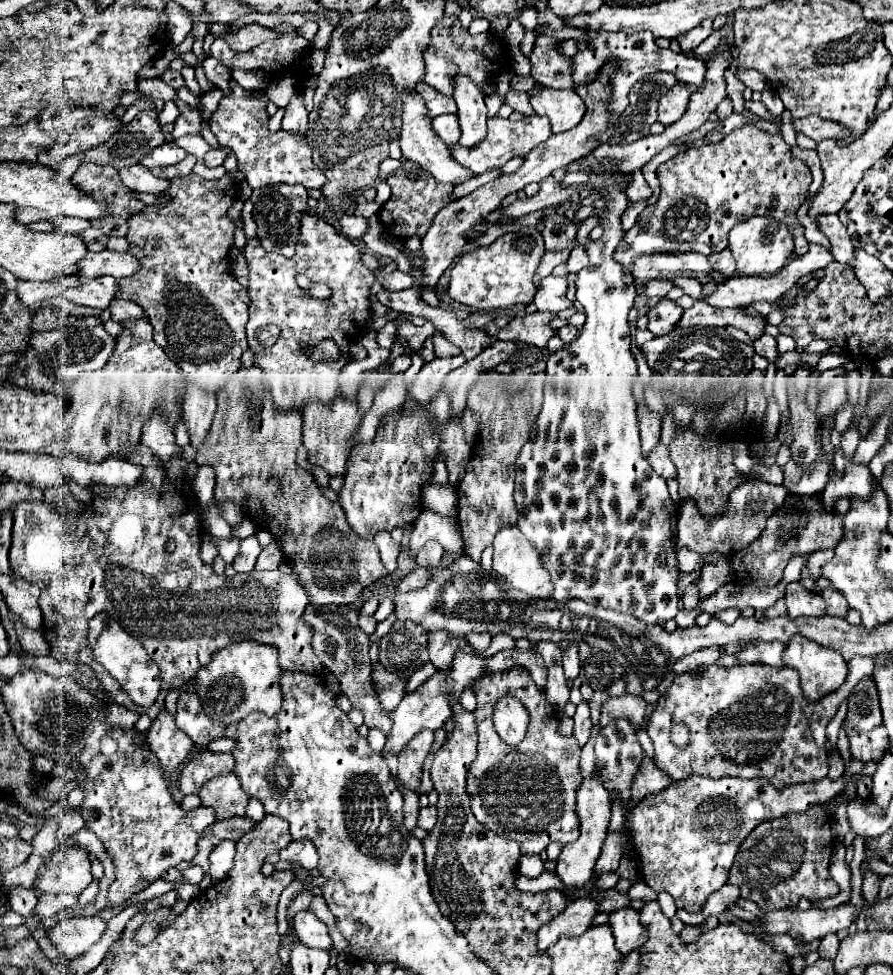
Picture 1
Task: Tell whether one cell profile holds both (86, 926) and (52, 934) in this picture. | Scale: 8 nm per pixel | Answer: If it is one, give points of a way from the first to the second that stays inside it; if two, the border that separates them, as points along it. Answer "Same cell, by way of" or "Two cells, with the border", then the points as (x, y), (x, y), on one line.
Same cell, by way of (80, 940)

